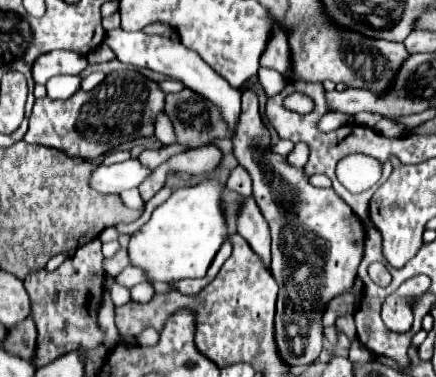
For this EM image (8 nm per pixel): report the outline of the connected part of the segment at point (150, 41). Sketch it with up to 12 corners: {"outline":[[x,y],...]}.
{"outline":[[109,31],[119,61],[147,67],[205,95],[229,133],[241,91],[177,39]]}

